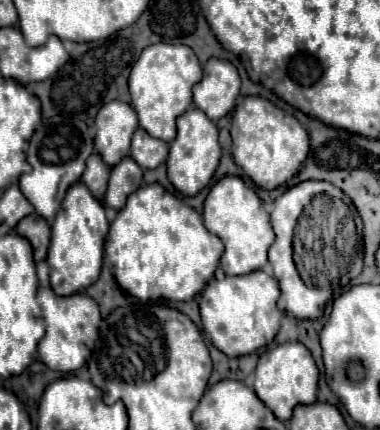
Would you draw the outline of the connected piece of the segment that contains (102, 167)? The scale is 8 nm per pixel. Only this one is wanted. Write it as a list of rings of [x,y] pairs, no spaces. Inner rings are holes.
[[[98,154],[90,156],[90,160],[86,160],[86,172],[82,174],[82,182],[90,188],[94,198],[104,200],[108,176],[110,176],[110,168],[104,164],[104,160]]]

